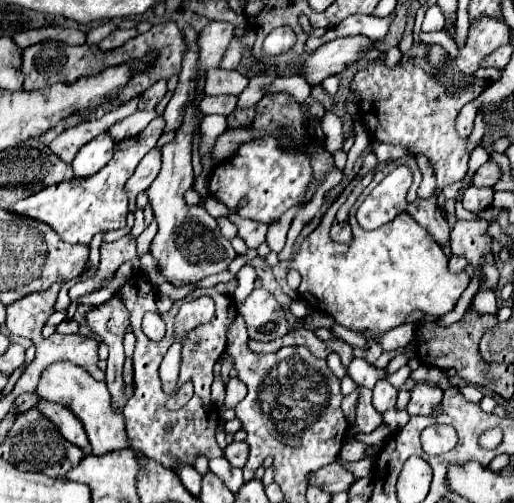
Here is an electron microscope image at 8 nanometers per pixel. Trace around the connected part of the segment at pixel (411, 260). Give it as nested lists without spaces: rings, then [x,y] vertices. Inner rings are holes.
[[[404,155],[400,159],[388,161],[380,171],[376,172],[370,185],[350,209],[350,227],[352,227],[352,237],[354,237],[352,243],[344,245],[344,243],[334,243],[330,239],[332,221],[335,220],[337,211],[345,202],[344,191],[342,191],[342,195],[324,213],[320,225],[302,241],[298,253],[288,265],[288,271],[296,269],[302,275],[302,283],[298,289],[300,299],[306,301],[314,311],[318,309],[334,317],[336,323],[344,327],[348,325],[348,329],[354,329],[354,331],[368,329],[370,333],[376,333],[376,335],[390,331],[396,325],[402,325],[404,319],[414,309],[420,309],[432,317],[446,315],[448,311],[454,309],[456,301],[460,299],[462,291],[468,287],[468,281],[470,281],[468,273],[460,273],[460,275],[450,273],[448,259],[442,253],[442,247],[407,212],[396,215],[390,223],[374,231],[366,231],[358,225],[354,217],[358,205],[392,169],[396,169],[398,165],[404,165],[404,161],[408,161],[408,167],[414,171],[414,183],[408,191],[408,201],[414,201],[416,189],[420,183],[420,171],[414,157]],[[344,321],[352,321],[352,323],[344,323]]]

